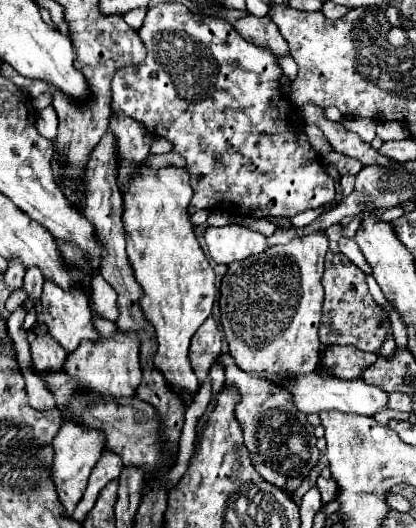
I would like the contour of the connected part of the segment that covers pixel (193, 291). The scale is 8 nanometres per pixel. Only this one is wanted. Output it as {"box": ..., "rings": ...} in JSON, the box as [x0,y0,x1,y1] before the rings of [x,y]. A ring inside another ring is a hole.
{"box":[122,169,216,393],"rings":[[[136,169],[136,175],[124,193],[122,221],[128,241],[128,259],[136,281],[144,291],[142,311],[146,321],[156,329],[158,351],[154,365],[174,389],[188,389],[194,393],[198,389],[198,379],[188,361],[188,347],[192,335],[212,313],[216,275],[196,241],[194,225],[188,215],[190,199],[192,187],[186,169]]]}

